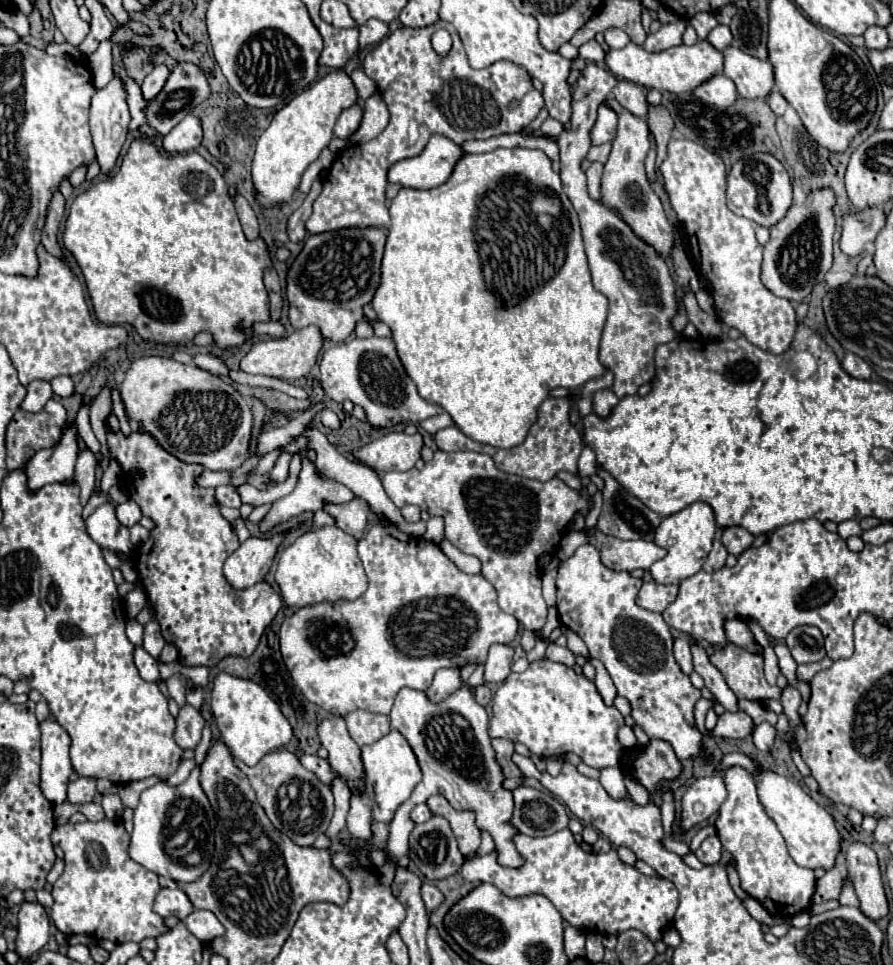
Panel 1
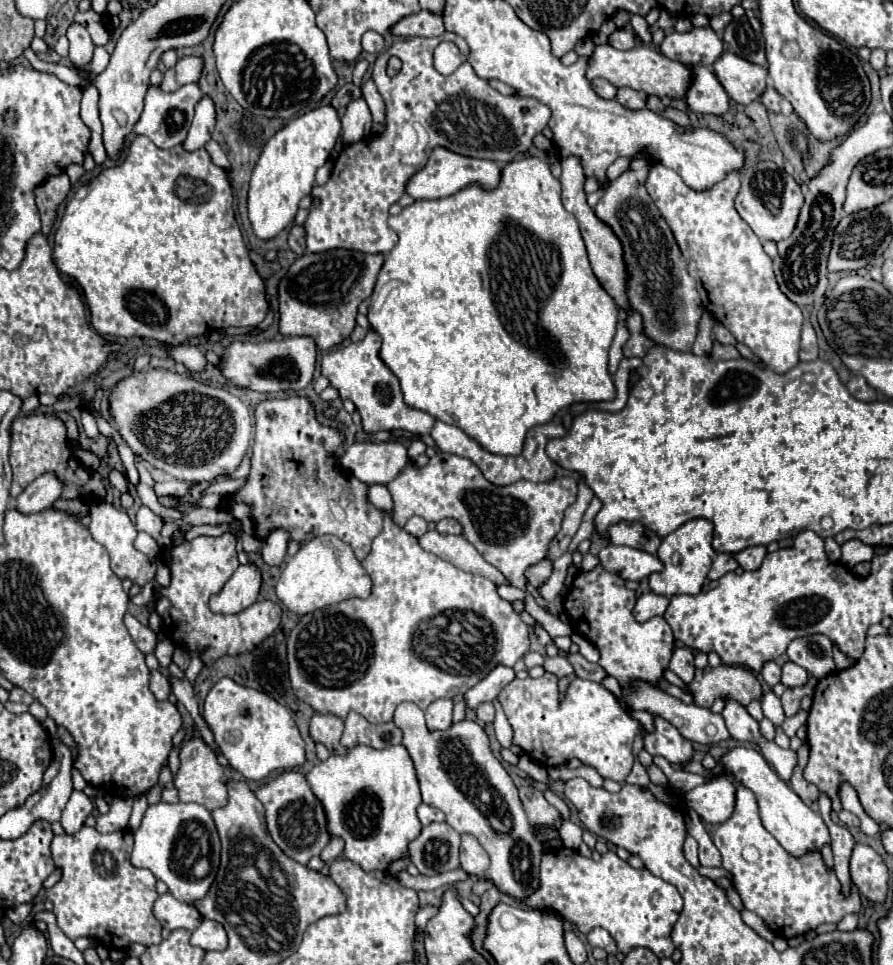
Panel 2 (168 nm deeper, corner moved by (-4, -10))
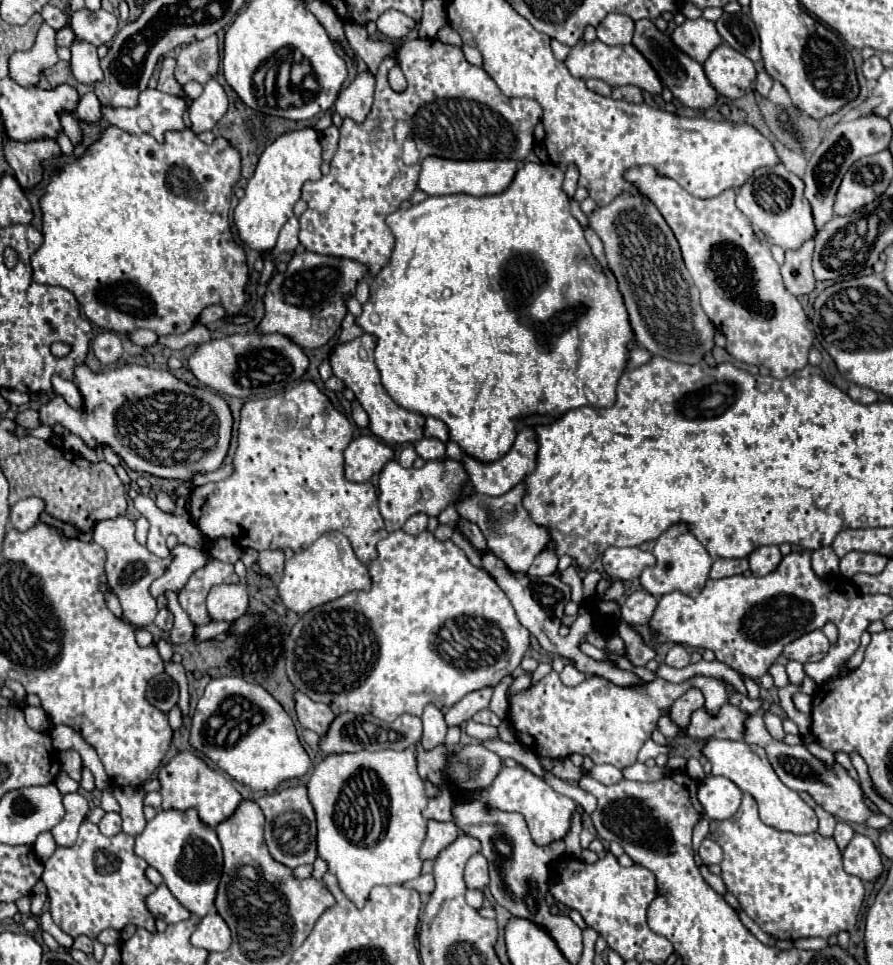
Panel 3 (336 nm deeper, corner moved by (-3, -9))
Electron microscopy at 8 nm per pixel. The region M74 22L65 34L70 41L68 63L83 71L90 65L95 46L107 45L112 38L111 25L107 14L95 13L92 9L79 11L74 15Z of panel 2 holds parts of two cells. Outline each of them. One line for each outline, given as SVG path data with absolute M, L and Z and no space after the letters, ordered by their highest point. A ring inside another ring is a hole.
M88 9L88 11L77 10L73 18L74 22L87 29L95 46L105 46L112 38L113 28L109 24L107 14L95 13L92 9Z
M73 22L65 36L70 41L70 50L67 56L69 65L74 66L79 71L85 70L92 62L95 49L90 33L79 23Z

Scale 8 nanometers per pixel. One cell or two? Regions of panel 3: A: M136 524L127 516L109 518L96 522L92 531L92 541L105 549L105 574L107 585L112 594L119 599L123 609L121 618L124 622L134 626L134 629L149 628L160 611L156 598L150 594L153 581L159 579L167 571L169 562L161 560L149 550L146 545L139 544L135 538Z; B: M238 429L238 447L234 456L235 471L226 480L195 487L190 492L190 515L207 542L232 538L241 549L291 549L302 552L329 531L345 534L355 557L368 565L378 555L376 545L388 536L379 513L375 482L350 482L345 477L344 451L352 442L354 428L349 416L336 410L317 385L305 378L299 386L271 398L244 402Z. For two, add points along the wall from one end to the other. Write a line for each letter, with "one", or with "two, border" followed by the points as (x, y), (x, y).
A: one
B: one

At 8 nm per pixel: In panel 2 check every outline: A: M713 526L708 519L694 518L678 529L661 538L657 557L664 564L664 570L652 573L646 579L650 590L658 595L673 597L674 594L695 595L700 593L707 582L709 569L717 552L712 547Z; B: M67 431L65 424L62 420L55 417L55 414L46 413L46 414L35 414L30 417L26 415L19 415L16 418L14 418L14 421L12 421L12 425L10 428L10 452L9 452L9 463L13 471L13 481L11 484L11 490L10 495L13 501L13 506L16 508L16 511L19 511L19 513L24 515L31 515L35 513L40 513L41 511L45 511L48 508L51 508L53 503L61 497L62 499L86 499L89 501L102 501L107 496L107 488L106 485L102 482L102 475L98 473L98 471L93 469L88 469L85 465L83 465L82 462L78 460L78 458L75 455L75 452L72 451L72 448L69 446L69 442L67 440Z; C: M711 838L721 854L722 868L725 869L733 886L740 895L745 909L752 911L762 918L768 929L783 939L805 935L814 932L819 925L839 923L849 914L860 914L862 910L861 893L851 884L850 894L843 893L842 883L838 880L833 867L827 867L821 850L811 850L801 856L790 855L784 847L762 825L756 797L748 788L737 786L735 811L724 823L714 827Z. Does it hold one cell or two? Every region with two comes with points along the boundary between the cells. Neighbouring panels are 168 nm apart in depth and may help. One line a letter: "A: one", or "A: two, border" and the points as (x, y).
A: one
B: two, border (60, 496), (62, 484), (52, 473), (47, 472), (36, 477), (13, 501)
C: one

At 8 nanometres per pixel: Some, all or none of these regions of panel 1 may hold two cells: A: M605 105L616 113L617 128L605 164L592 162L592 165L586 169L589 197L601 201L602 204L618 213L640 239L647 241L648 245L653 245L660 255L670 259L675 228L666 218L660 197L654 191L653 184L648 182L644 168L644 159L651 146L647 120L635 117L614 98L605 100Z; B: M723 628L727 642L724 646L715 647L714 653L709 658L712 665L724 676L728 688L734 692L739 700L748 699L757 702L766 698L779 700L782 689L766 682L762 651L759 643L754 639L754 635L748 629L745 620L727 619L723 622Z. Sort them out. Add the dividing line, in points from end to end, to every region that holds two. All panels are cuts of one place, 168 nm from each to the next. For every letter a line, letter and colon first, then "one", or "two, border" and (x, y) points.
A: two, border (604, 164), (600, 177), (601, 200)
B: two, border (727, 642), (731, 641), (745, 648), (760, 651)

